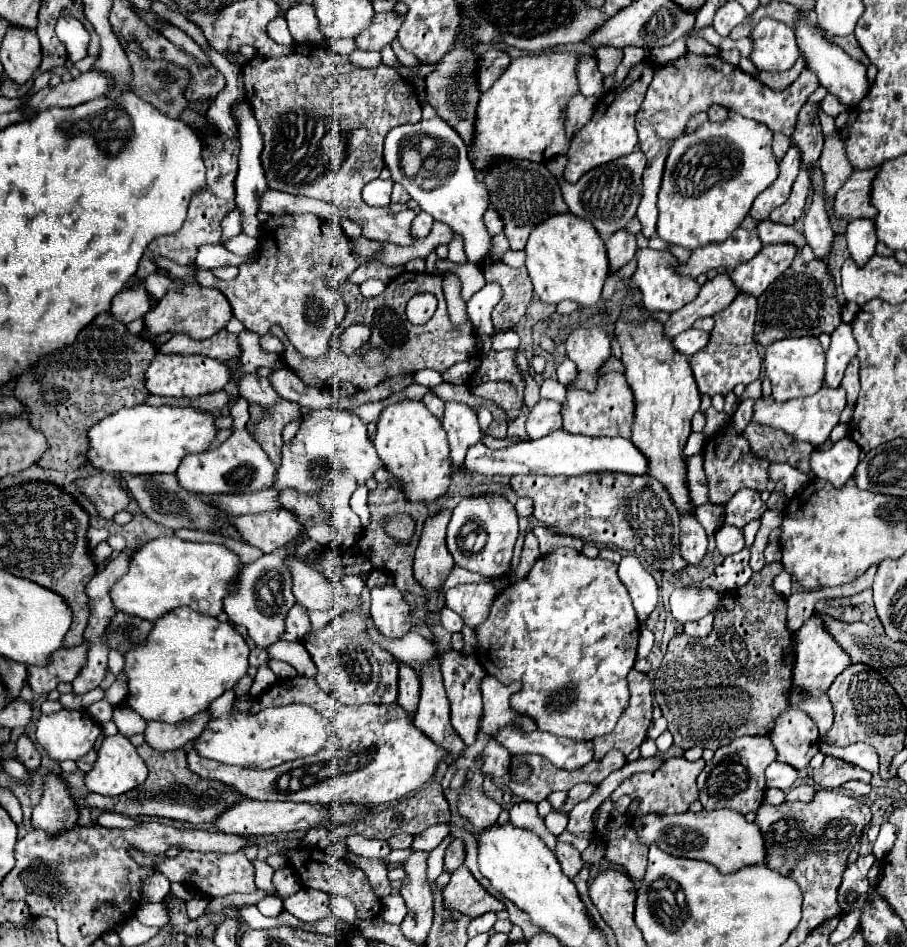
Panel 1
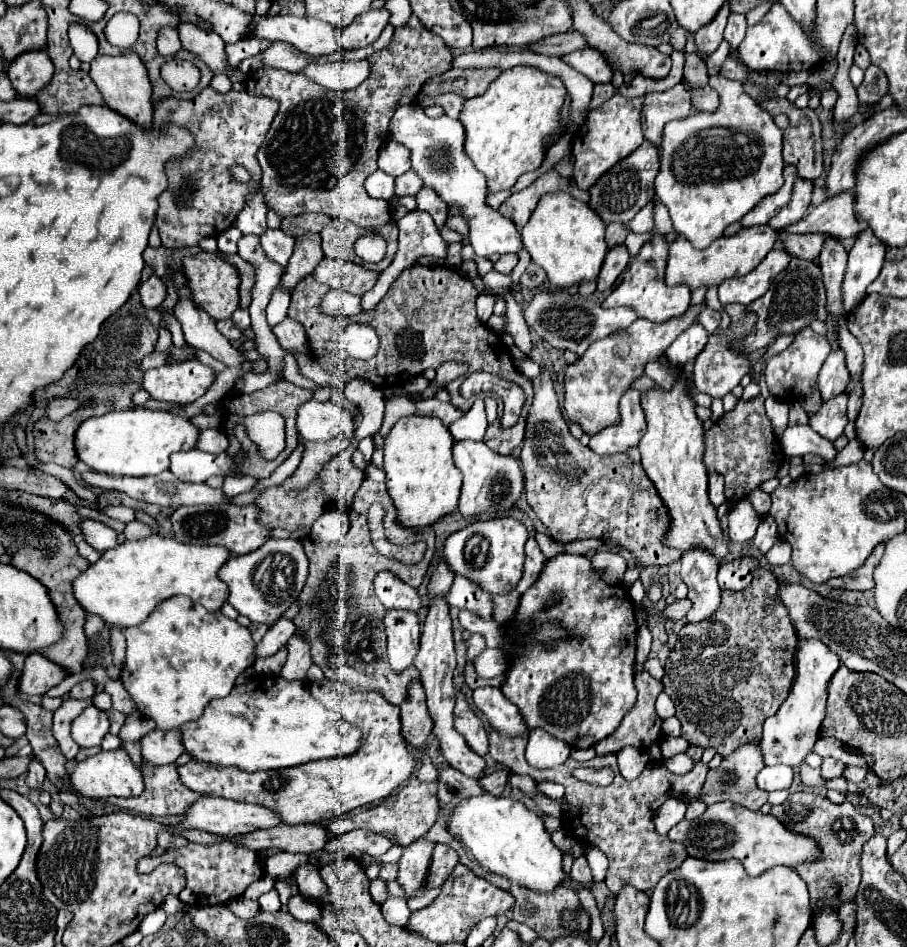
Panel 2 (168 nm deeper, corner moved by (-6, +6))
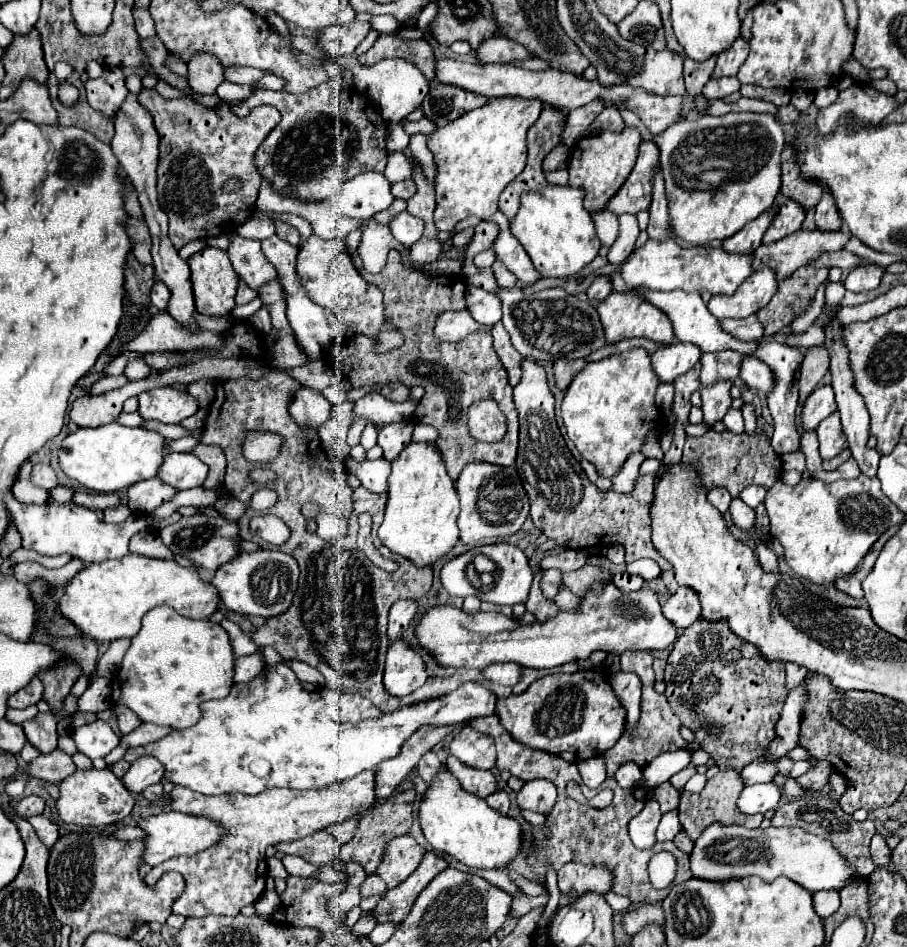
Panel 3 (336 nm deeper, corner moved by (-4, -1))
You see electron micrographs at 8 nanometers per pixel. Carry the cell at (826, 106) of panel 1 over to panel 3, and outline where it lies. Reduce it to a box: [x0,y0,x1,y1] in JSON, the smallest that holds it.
[814,87,838,107]

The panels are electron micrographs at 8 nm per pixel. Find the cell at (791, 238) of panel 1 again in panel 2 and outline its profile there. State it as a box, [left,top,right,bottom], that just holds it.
[786,234,824,260]

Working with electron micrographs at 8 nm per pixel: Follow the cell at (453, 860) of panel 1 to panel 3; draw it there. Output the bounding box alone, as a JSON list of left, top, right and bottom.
[372,851,448,925]

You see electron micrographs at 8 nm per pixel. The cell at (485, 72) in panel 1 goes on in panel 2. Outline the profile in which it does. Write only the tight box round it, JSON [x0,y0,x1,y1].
[422,68,502,98]

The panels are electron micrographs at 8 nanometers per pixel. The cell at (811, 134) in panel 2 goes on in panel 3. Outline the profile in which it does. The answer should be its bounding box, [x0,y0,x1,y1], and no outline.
[782,147,822,209]

